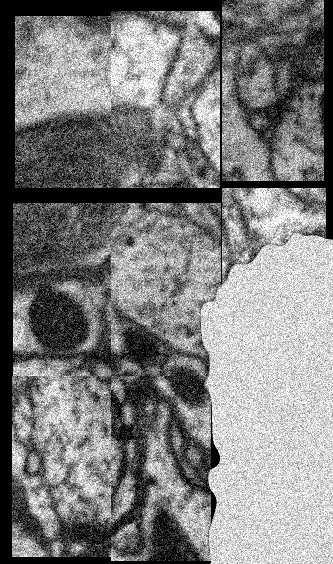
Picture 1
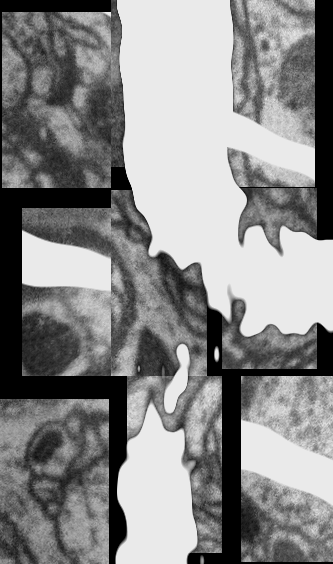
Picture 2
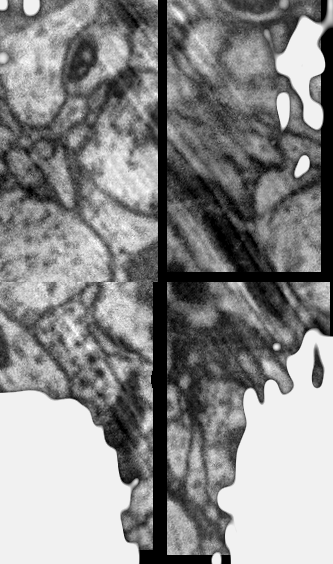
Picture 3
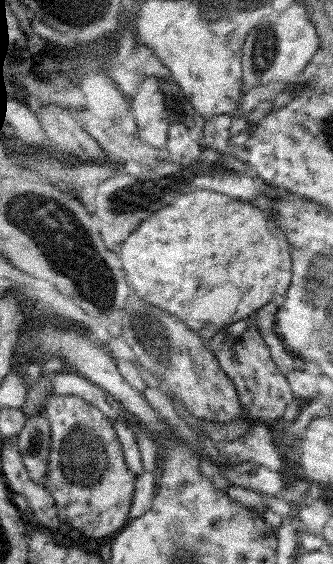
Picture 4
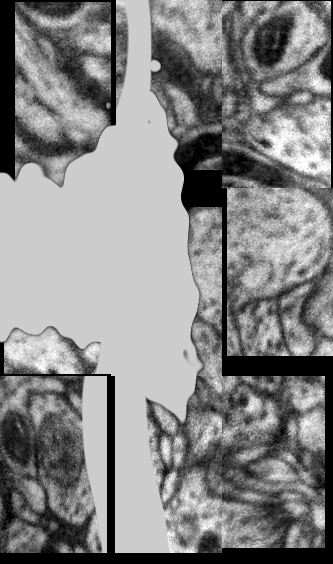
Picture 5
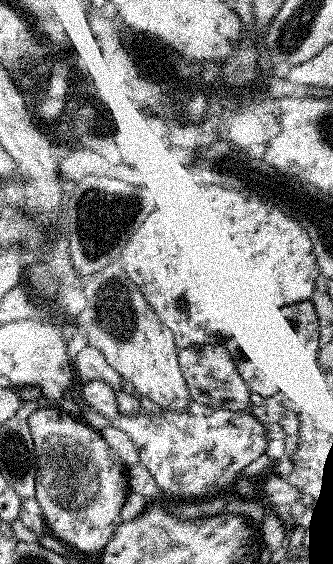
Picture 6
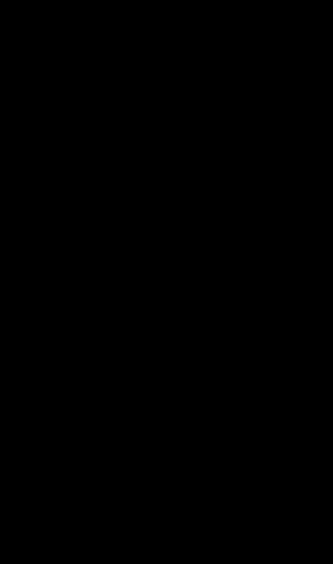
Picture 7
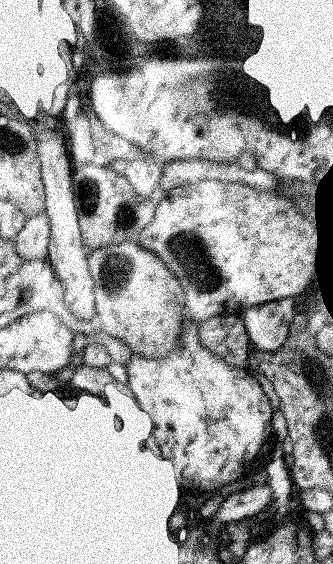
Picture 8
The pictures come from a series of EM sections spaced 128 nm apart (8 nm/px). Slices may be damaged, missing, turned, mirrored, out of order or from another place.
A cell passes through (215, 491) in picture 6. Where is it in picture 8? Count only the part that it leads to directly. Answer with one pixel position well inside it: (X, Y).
(212, 421)

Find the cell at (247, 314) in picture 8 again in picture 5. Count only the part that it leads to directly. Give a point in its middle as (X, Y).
(301, 340)

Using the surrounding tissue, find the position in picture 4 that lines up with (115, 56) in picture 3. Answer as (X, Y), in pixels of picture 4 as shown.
(296, 62)

